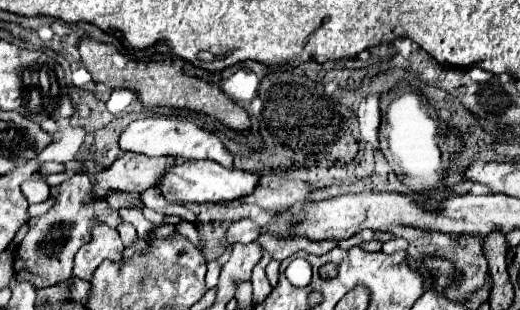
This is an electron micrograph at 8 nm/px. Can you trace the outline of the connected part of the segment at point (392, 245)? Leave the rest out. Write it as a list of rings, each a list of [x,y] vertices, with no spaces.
[[[394,237],[393,239],[383,243],[382,251],[386,254],[393,254],[399,250],[407,252],[409,243],[402,237]]]

